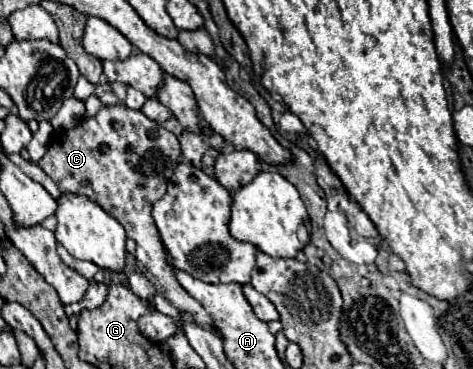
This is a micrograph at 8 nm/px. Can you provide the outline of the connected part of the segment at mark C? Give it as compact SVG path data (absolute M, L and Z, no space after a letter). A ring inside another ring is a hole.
M115 104L101 108L97 116L85 118L73 130L53 134L53 142L49 142L49 148L39 160L39 166L63 194L87 196L89 200L97 202L107 214L117 218L117 222L121 222L125 228L127 238L133 238L137 244L135 260L141 274L179 312L189 314L199 326L205 326L205 330L219 336L219 330L213 326L213 320L205 308L181 288L173 270L169 268L163 242L159 242L157 226L151 216L151 206L165 194L173 166L179 160L181 150L175 134L149 120L141 110L131 110L123 104Z

